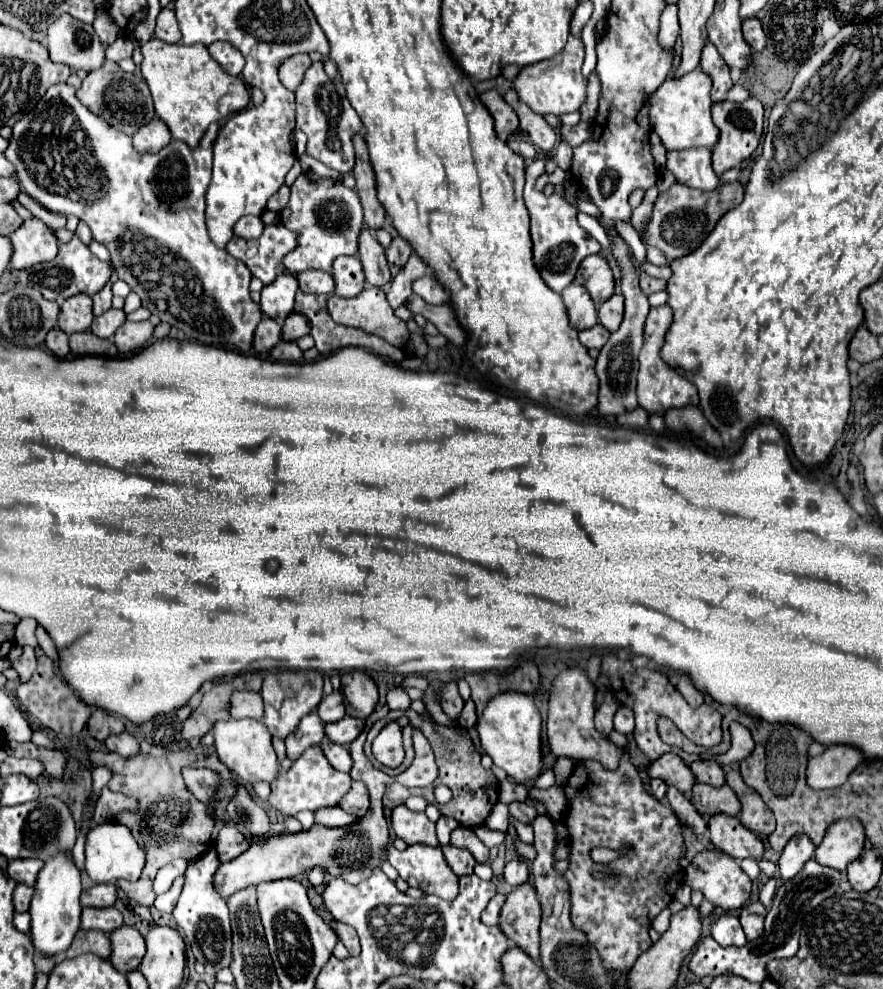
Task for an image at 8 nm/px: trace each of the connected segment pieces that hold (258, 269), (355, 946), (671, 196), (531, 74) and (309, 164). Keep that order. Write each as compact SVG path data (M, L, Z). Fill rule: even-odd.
M282 223L270 225L264 229L262 237L258 241L246 241L234 237L228 245L226 251L244 261L246 267L254 277L258 277L264 285L272 283L276 273L276 265L282 261L286 253L290 253L296 247L296 233L288 231Z
M336 923L336 929L338 929L338 935L342 939L342 943L346 945L348 953L350 955L358 955L360 953L360 941L358 941L358 935L352 927L344 925L344 923Z
M740 181L722 183L720 189L714 189L712 193L696 191L676 183L666 193L658 195L650 217L650 225L642 241L652 247L658 247L668 261L684 257L702 245L702 241L710 235L710 231L716 227L720 217L732 207L736 207L742 201L742 197L744 197L744 185Z
M568 37L566 47L556 57L520 69L520 73L512 81L520 101L524 101L532 111L540 115L546 113L564 115L564 113L578 111L586 99L586 79L580 73L582 61L584 61L584 43L576 37Z
M302 153L302 155L298 157L298 161L300 161L300 165L302 165L302 171L308 173L308 175L316 175L316 177L328 177L332 179L338 179L338 177L340 177L340 173L336 173L334 169L330 169L330 167L326 167L324 163L316 161L314 157L308 157L308 153Z

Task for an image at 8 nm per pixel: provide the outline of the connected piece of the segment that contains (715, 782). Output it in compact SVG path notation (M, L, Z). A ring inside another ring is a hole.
M698 759L698 761L694 761L690 765L690 769L696 775L698 783L708 783L712 787L718 787L718 785L726 783L722 767L716 761L712 761L712 759Z

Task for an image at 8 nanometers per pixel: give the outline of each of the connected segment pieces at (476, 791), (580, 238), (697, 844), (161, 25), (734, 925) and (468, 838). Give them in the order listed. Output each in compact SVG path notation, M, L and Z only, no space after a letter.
M406 711L406 715L416 723L416 727L420 727L420 731L424 733L424 737L428 739L428 743L432 745L432 751L436 755L436 765L438 765L438 777L432 783L432 787L436 785L446 785L452 791L452 801L446 805L440 805L434 801L434 805L438 807L438 811L446 817L456 819L460 825L464 827L478 827L486 821L486 817L490 815L492 807L498 801L498 779L494 777L492 771L486 771L480 765L480 753L476 753L474 743L470 739L468 731L460 731L448 725L440 725L436 723L432 717L426 715L418 715L416 711Z
M538 155L536 159L532 159L528 163L524 201L526 201L526 207L530 211L530 235L532 235L532 243L534 243L534 247L532 247L534 265L538 267L546 285L552 291L562 293L562 289L574 281L574 275L576 275L580 261L592 253L598 253L600 243L578 225L576 209L570 203L566 203L564 197L560 197L558 193L546 197L542 191L538 191L534 187L536 179L544 173L544 161L546 161L546 155Z
M684 827L683 830L684 842L686 843L686 857L689 862L692 862L697 853L711 846L709 839L705 835L695 835L689 828Z
M160 9L154 35L166 43L178 43L182 39L182 33L180 33L180 27L172 9Z
M726 913L726 915L720 915L718 919L714 919L712 937L720 945L738 945L738 947L746 945L746 937L744 937L744 931L740 927L736 913Z
M464 827L454 829L452 831L452 837L450 837L450 843L454 847L468 849L474 855L476 863L486 863L488 861L488 847L474 835L472 829L464 829Z

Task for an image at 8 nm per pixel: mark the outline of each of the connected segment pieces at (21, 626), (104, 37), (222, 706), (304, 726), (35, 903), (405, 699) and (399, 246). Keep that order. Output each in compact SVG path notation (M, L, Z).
M20 619L20 623L15 627L15 643L22 647L32 646L35 648L38 645L35 637L36 628L37 622L34 619Z
M98 9L98 11L96 11L94 31L98 33L98 37L100 37L100 41L102 41L104 45L110 45L110 43L112 43L112 41L116 41L116 39L118 39L118 35L120 35L120 31L118 31L118 29L116 29L116 25L112 23L110 15L106 13L106 9Z
M214 683L212 691L204 693L204 699L200 707L184 721L182 737L190 741L192 737L204 737L216 721L228 719L228 707L230 707L230 695L234 693L230 683Z
M316 711L308 713L298 729L294 733L288 735L286 739L286 749L288 749L288 759L290 761L296 761L308 747L312 745L320 745L322 739L324 739L324 723L320 721L320 717L316 715Z
M58 855L50 859L44 869L38 873L38 881L34 887L34 897L30 903L30 939L36 949L36 953L46 955L46 957L56 957L64 955L66 949L70 947L78 927L80 927L80 871L72 863L72 859L66 855Z
M392 689L392 691L388 691L388 695L386 695L386 705L394 711L394 709L402 709L402 711L406 711L408 707L410 707L410 697L402 691L402 689Z
M394 237L392 243L390 243L390 247L386 247L388 263L394 265L394 267L402 267L402 265L406 265L410 253L412 253L412 249L410 249L410 245L408 245L402 237Z

